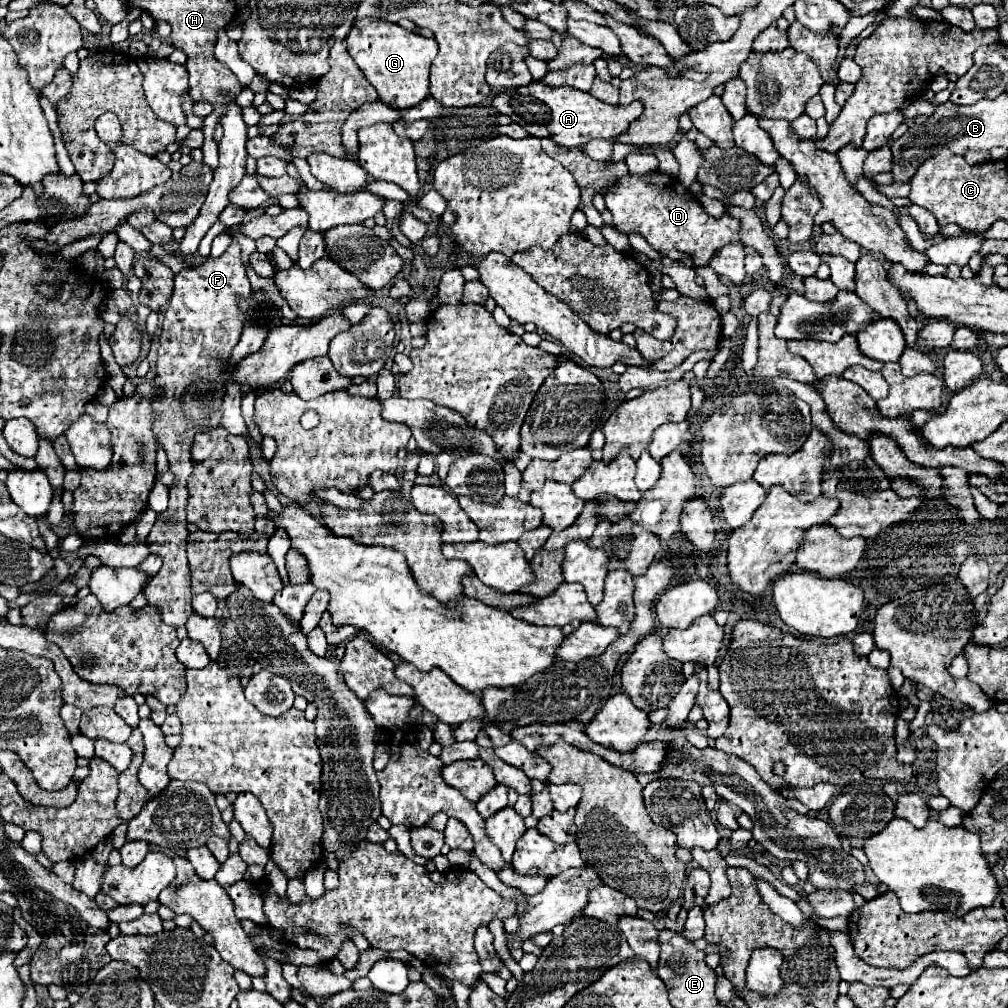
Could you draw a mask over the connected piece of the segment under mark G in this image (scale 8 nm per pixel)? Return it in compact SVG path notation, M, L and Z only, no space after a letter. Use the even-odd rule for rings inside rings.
M363 17L351 27L345 45L369 83L375 85L379 101L395 109L409 109L429 97L429 67L437 55L437 41L407 31L397 23Z

